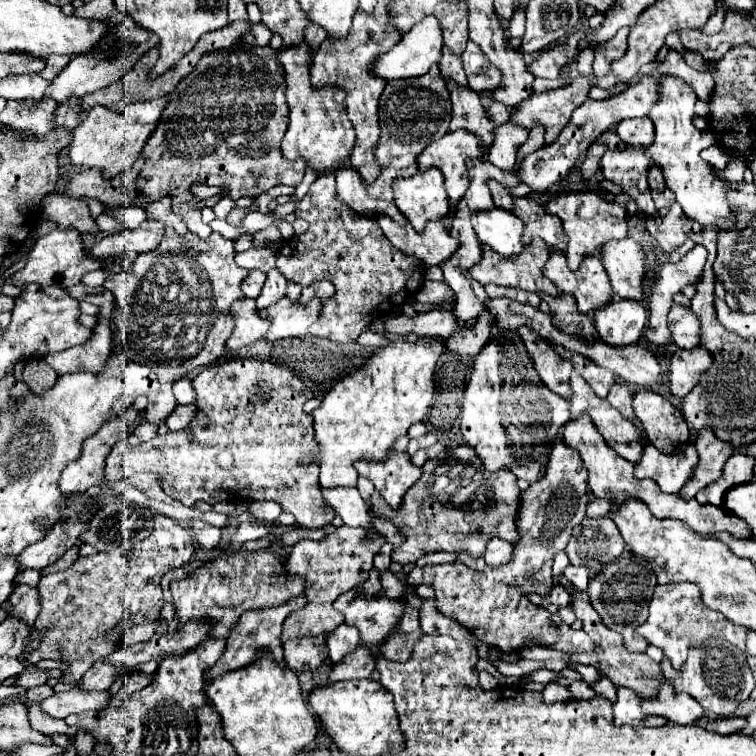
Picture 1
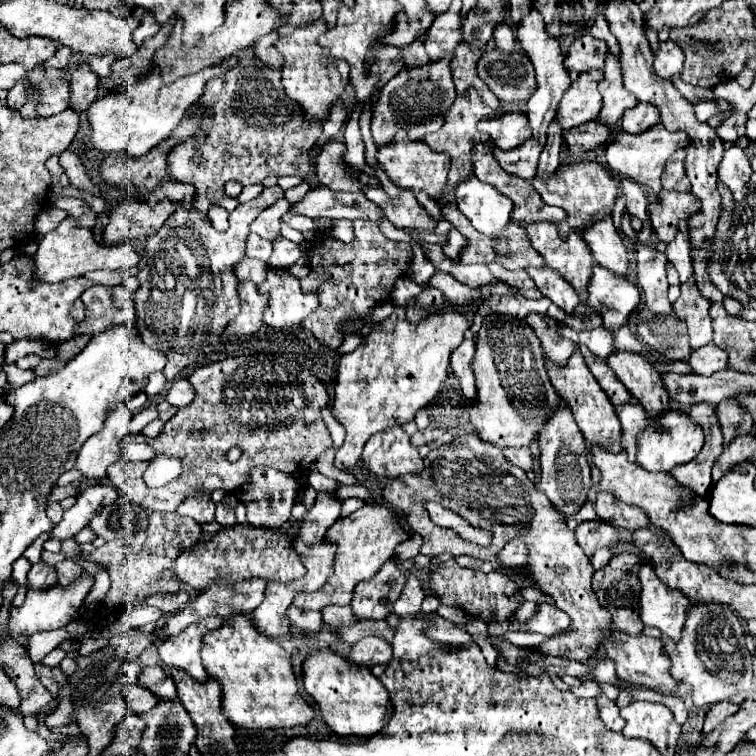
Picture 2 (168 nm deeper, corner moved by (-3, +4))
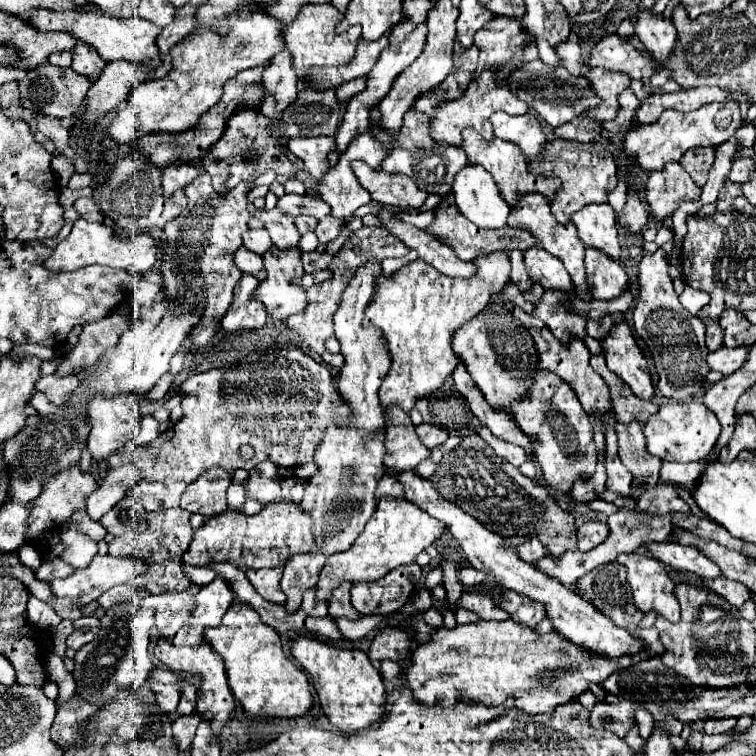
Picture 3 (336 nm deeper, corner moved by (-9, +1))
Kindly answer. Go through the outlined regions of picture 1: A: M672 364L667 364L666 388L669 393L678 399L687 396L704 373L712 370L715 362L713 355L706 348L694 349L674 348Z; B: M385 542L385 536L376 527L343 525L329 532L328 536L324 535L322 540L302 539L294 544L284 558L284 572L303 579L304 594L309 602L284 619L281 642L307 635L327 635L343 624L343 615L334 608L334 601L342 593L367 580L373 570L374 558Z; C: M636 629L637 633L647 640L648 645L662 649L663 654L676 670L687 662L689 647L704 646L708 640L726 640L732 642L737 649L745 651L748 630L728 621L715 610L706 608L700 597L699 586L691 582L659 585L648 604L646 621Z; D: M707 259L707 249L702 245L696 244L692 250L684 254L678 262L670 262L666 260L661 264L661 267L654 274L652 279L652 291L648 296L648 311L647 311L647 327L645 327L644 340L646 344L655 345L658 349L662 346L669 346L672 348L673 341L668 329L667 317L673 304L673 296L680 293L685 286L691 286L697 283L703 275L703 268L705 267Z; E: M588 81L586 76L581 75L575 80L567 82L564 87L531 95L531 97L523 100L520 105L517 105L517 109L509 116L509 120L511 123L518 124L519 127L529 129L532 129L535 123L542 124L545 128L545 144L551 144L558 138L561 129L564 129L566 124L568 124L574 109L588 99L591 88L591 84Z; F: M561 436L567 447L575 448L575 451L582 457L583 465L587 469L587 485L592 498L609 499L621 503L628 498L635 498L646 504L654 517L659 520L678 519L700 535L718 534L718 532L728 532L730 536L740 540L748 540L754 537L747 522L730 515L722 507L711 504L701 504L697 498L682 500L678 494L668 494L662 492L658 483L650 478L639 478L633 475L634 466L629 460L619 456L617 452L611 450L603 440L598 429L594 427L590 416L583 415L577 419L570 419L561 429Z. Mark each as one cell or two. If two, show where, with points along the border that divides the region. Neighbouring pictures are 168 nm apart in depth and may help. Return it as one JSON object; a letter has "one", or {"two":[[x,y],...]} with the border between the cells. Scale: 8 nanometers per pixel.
{"A":"one","B":"one","C":"one","D":"one","E":"one","F":"one"}

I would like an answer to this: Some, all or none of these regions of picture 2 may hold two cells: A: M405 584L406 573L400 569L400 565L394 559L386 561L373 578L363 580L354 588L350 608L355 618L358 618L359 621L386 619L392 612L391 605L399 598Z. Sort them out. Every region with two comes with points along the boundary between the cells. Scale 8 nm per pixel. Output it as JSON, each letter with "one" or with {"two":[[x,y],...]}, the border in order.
{"A":"one"}

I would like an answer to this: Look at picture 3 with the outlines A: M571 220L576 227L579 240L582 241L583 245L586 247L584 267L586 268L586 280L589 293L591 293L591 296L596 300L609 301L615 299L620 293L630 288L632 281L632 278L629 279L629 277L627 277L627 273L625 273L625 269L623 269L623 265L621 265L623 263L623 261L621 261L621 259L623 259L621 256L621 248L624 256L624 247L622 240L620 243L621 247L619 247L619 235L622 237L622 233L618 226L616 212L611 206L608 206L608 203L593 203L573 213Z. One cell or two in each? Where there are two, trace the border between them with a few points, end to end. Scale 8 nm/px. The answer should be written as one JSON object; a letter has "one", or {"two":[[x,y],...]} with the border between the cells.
{"A":{"two":[[586,248],[588,246],[599,248],[613,258],[620,260]]}}

